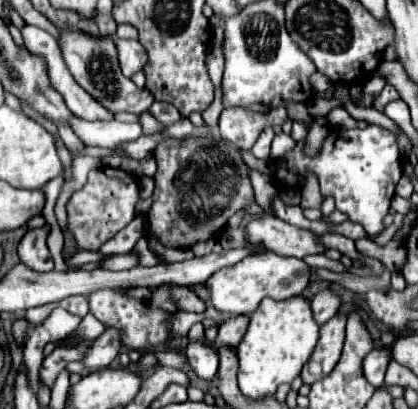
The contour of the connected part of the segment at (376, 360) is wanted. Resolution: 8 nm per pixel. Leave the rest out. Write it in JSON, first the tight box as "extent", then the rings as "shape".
{"extent":[363,349,389,387],"shape":[[[387,349],[371,351],[363,359],[363,377],[365,377],[365,381],[371,383],[373,387],[381,387],[385,371],[387,371],[387,363],[389,363],[389,351]]]}

